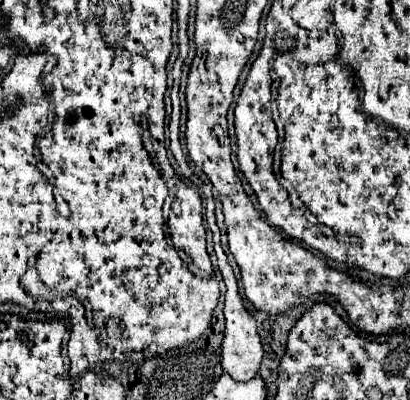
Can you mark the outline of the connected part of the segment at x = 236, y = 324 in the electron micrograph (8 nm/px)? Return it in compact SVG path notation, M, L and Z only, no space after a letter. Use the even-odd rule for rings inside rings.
M212 199L206 201L206 221L208 227L212 231L212 243L214 243L214 253L218 257L218 267L222 271L224 283L226 283L226 301L224 301L224 317L226 317L226 331L224 331L224 339L222 339L222 371L228 373L232 379L236 381L250 381L258 375L260 369L260 361L262 361L262 343L256 331L256 321L252 319L252 315L244 309L242 297L238 293L238 285L236 285L236 277L232 273L232 267L228 263L227 256L224 255L222 247L220 247L220 229L216 225L215 205Z

